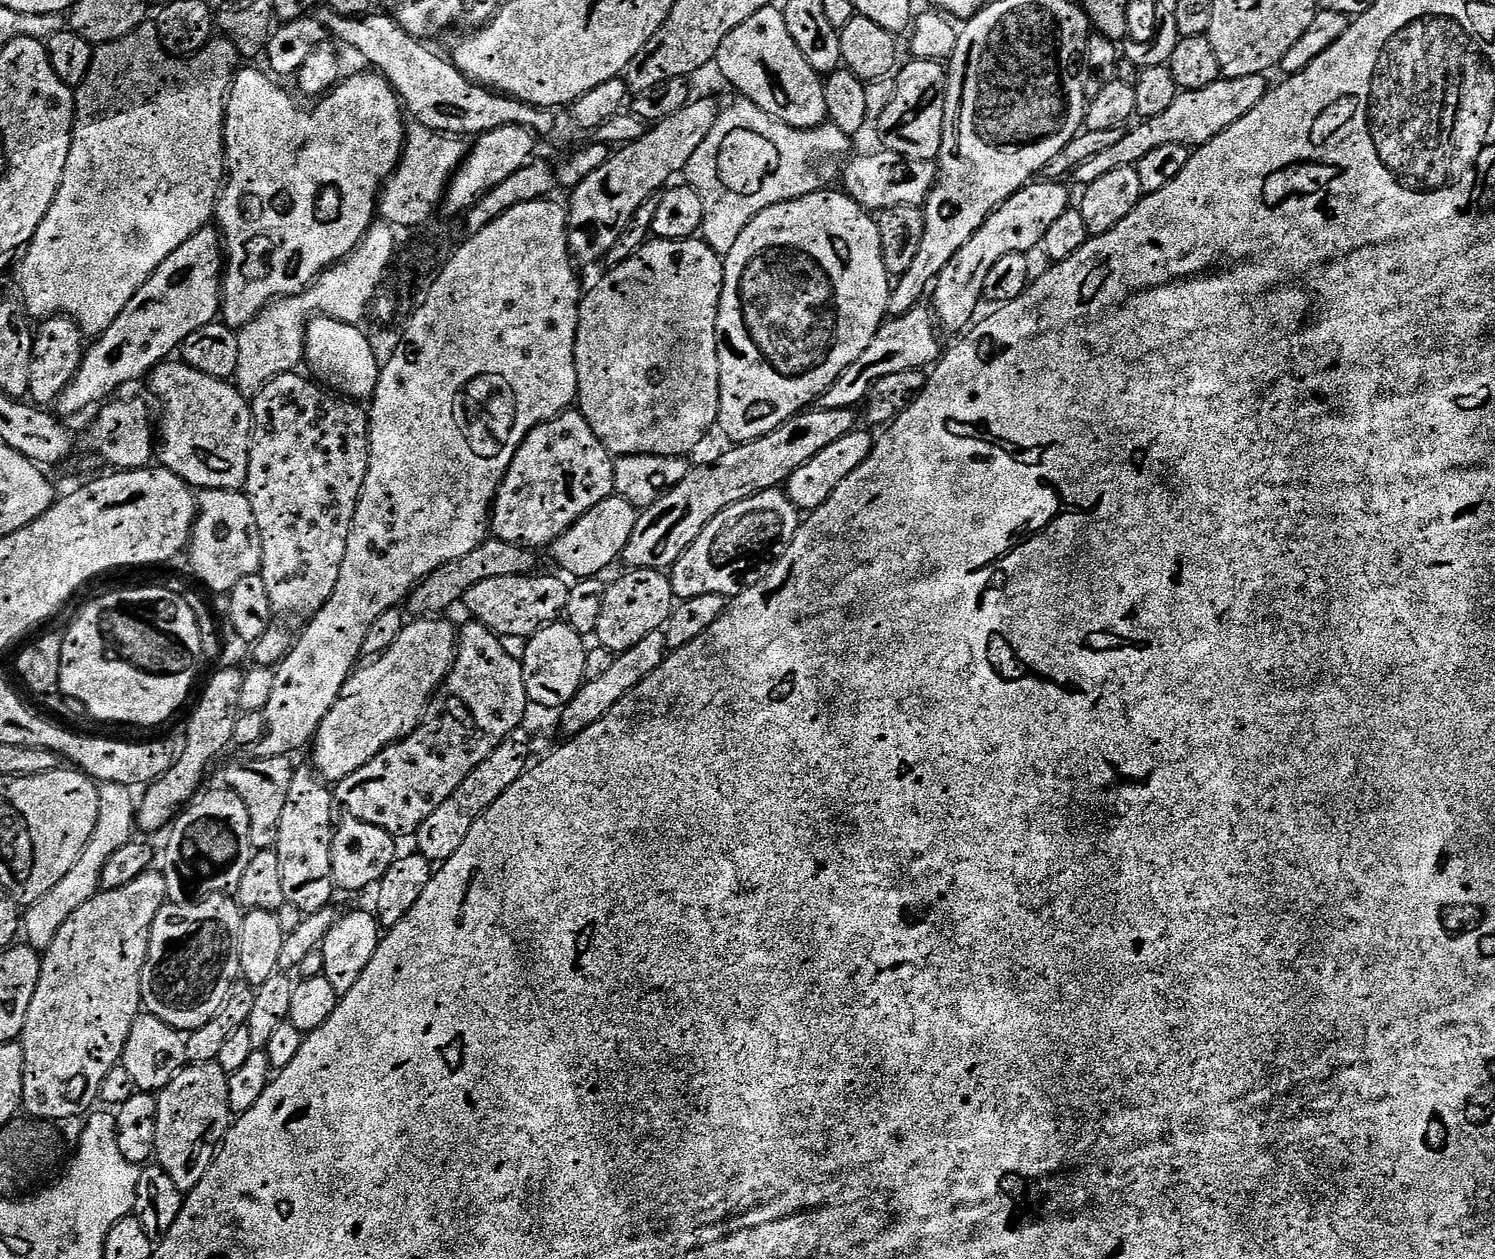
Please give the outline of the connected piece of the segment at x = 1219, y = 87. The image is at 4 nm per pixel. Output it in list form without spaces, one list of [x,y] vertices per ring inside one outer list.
[[[1267,75],[1229,80],[1221,78],[1210,86],[1202,86],[1202,90],[1177,91],[1174,103],[1164,113],[1136,122],[1140,124],[1133,123],[1116,145],[1094,154],[1094,158],[1086,158],[1086,162],[1076,168],[1074,179],[1080,186],[1098,182],[1102,174],[1110,174],[1110,170],[1118,170],[1118,166],[1135,166],[1142,158],[1146,158],[1146,154],[1150,154],[1150,150],[1158,150],[1162,146],[1176,144],[1179,148],[1195,150],[1209,144],[1214,137],[1234,126],[1234,122],[1250,114],[1250,110],[1254,110],[1254,106],[1264,100],[1270,91],[1268,79]]]

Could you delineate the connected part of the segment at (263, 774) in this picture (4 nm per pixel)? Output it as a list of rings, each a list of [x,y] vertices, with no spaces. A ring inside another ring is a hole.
[[[253,754],[249,760],[232,760],[224,768],[223,787],[230,789],[234,794],[238,794],[238,798],[242,798],[242,802],[246,804],[246,810],[250,816],[250,838],[253,845],[259,846],[261,849],[271,849],[276,843],[278,822],[282,816],[282,806],[285,805],[286,794],[290,790],[294,771],[294,764],[291,764],[290,761],[291,759],[288,756]]]

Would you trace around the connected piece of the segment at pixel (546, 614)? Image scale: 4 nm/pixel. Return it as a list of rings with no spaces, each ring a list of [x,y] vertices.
[[[527,576],[488,578],[470,586],[462,593],[462,604],[468,607],[473,621],[485,624],[501,638],[521,636],[527,638],[546,624],[559,621],[568,597],[569,585],[556,576]]]

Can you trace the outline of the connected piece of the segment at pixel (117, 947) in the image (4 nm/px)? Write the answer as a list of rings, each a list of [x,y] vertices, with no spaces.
[[[156,871],[144,872],[140,877],[134,878],[129,885],[122,886],[120,889],[98,891],[89,901],[78,907],[78,910],[71,914],[66,922],[63,922],[61,929],[54,935],[53,941],[43,949],[38,986],[34,992],[34,998],[30,998],[30,1010],[26,1016],[26,1026],[18,1041],[24,1051],[24,1103],[22,1108],[29,1117],[35,1118],[37,1121],[72,1120],[75,1116],[81,1115],[80,1117],[83,1117],[85,1114],[91,1113],[100,1098],[102,1078],[106,1078],[106,1074],[110,1074],[110,1070],[121,1063],[124,1047],[130,1038],[130,1030],[134,1026],[136,1017],[141,1015],[142,1012],[140,979],[142,978],[142,966],[146,962],[146,950],[150,942],[152,923],[158,914],[158,910],[169,899],[168,884],[164,881],[163,874]]]

